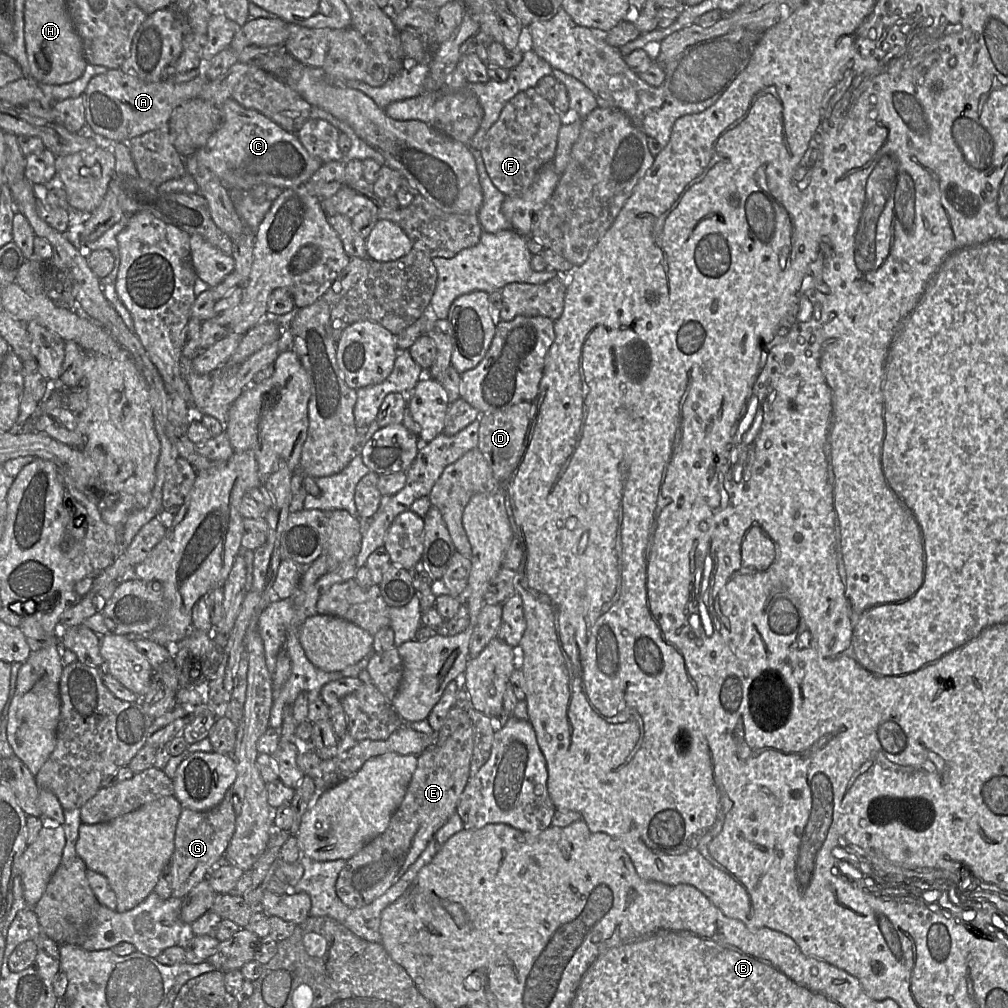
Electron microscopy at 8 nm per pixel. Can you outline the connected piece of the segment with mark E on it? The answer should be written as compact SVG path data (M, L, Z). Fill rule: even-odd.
M470 724L455 730L440 746L431 746L418 755L417 768L407 787L405 796L393 814L387 829L366 844L357 854L346 861L336 881L336 893L349 908L362 908L385 893L394 885L425 850L434 834L457 811L457 805L470 778L470 762L474 736Z

